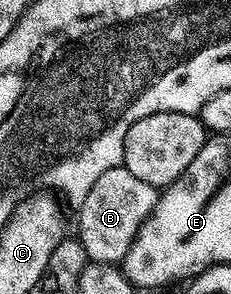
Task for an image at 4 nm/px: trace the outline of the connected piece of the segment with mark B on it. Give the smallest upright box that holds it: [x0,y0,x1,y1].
[76,167,159,265]

